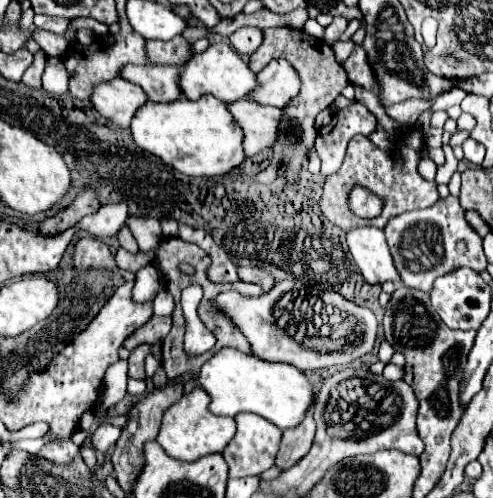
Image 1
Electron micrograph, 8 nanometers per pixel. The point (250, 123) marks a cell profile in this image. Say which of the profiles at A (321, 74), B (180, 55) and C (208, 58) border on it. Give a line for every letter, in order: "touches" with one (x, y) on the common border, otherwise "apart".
A: touches (278, 128)
B: apart
C: touches (237, 99)

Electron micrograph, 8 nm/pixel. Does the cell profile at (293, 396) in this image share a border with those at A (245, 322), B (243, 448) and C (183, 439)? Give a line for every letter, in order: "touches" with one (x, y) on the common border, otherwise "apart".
A: touches (276, 361)
B: touches (261, 417)
C: touches (208, 402)

